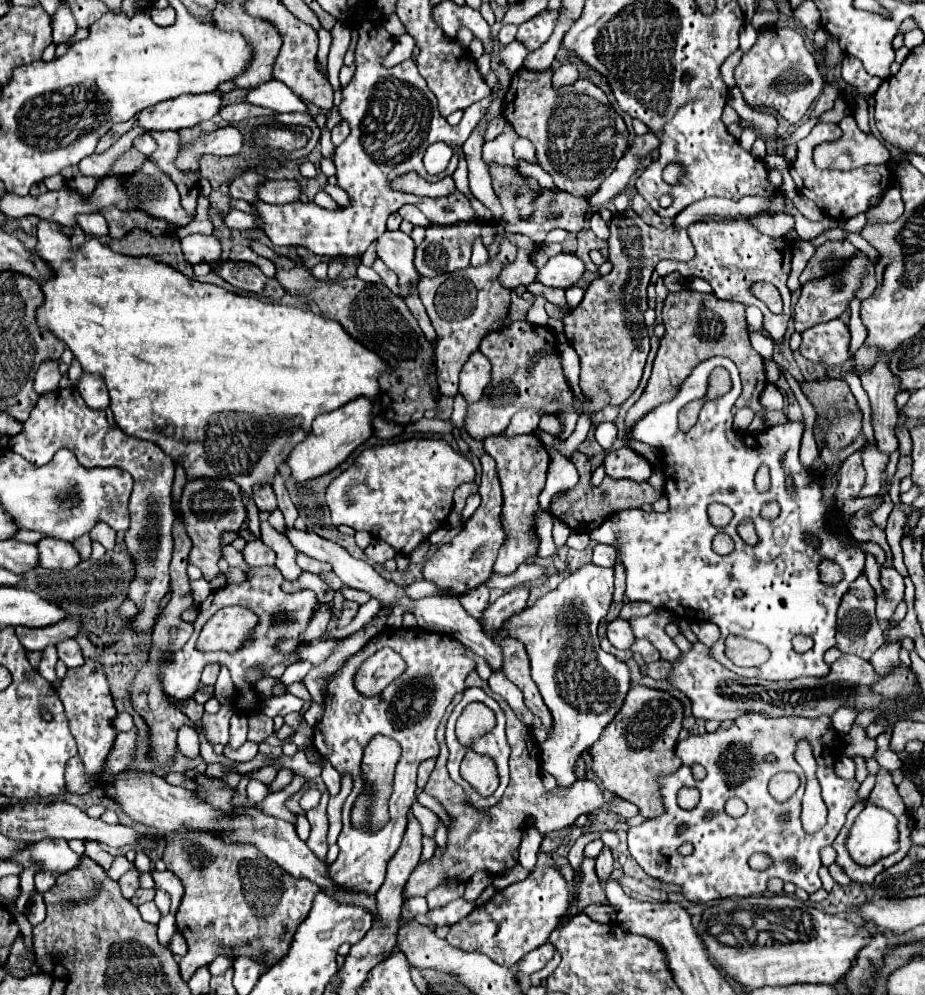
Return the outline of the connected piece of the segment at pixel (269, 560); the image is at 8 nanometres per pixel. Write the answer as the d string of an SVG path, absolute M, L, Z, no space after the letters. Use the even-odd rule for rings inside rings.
M253 539L243 549L243 559L249 567L263 567L275 563L275 551L271 551L263 541Z

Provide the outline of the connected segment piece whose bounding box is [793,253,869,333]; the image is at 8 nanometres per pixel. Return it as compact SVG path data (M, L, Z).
M859 253L859 259L851 259L851 263L847 263L847 271L843 271L843 275L833 275L833 279L819 279L815 283L805 283L801 287L801 295L795 305L795 313L793 313L795 331L803 333L809 327L815 327L819 323L827 323L831 319L841 317L847 311L851 299L855 297L855 289L859 287L859 279L865 273L867 263L869 263L867 255Z

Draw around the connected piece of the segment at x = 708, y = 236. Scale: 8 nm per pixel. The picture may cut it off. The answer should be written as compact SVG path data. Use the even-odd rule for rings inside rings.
M735 217L735 219L731 219L729 225L725 225L721 221L713 221L713 219L699 219L689 225L689 237L697 251L695 259L687 261L687 263L661 261L657 265L657 273L661 277L665 277L665 275L677 271L685 279L689 279L689 277L707 279L713 285L715 295L719 299L739 301L743 305L757 305L763 311L763 329L769 333L769 337L775 343L781 343L785 329L787 329L787 321L791 317L791 293L787 291L785 283L791 273L793 243L785 237L773 239L769 235L763 235L753 225L749 225L745 221L745 217ZM757 281L769 281L779 289L779 293L783 297L783 313L781 315L773 315L763 301L759 301L757 297L753 297L753 293L749 293L751 285L755 285Z

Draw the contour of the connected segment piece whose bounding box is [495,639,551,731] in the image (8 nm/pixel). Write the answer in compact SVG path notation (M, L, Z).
M495 639L495 641L499 641L503 655L505 655L505 663L503 663L505 677L523 691L525 705L541 719L543 727L547 727L547 731L551 731L551 713L547 711L547 705L543 703L539 689L535 687L535 683L531 679L529 659L527 659L527 653L523 651L523 645L515 639Z

